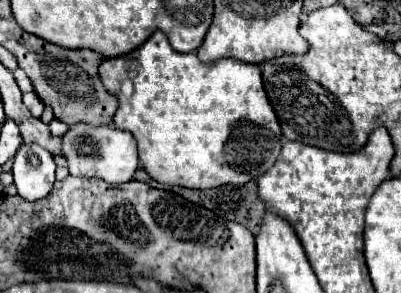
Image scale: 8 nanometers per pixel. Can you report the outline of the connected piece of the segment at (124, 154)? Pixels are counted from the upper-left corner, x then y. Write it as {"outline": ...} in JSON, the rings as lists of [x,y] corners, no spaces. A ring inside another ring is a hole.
{"outline":[[[80,122],[80,124],[74,124],[62,136],[62,148],[72,176],[96,176],[110,184],[124,184],[124,182],[130,182],[134,172],[138,170],[136,140],[130,132],[124,132],[124,130],[116,130],[110,126],[94,128]]]}

